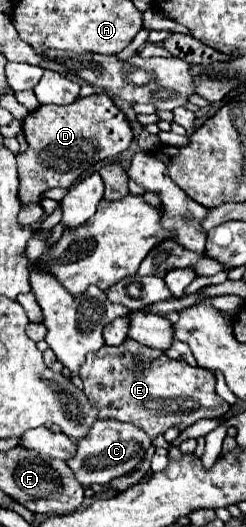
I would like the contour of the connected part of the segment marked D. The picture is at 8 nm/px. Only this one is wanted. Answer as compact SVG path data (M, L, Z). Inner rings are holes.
M95 93L91 97L77 99L69 105L41 105L39 109L31 111L23 119L23 135L27 139L27 149L17 155L17 173L19 173L19 201L39 203L43 193L53 187L71 187L83 173L87 173L95 163L103 159L113 159L121 151L131 145L133 131L123 117L123 113L115 107L107 93Z

